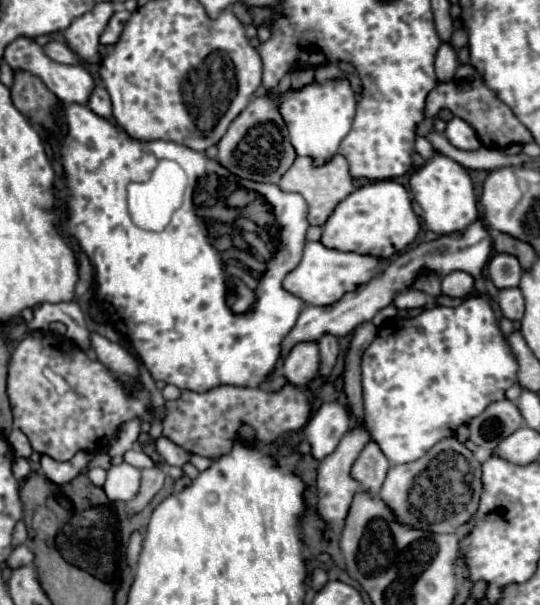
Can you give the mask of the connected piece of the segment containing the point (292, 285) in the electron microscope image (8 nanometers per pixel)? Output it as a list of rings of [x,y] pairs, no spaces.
[[[307,242],[299,266],[285,276],[283,286],[291,294],[299,296],[305,304],[331,306],[333,302],[339,302],[343,298],[343,294],[357,290],[359,284],[367,284],[375,276],[375,270],[381,264],[383,264],[383,260],[373,254],[339,252],[339,250],[325,248],[321,242]]]

